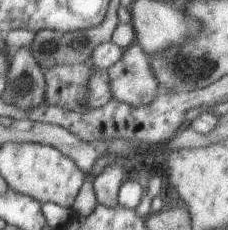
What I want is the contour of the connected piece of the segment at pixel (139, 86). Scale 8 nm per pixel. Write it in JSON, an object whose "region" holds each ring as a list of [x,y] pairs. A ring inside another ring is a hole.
{"region":[[[133,42],[123,56],[109,66],[109,88],[113,98],[131,106],[148,106],[159,96],[159,84],[153,76],[149,55]]]}

